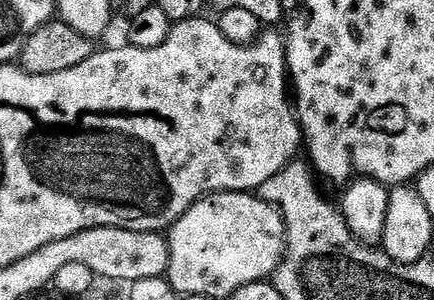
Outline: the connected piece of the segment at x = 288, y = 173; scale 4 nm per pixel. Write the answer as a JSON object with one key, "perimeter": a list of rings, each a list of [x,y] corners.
{"perimeter":[[[296,166],[285,168],[258,189],[259,198],[272,204],[284,217],[284,223],[288,227],[287,258],[303,261],[310,257],[348,257],[356,263],[364,261],[368,267],[384,267],[387,253],[383,249],[373,249],[361,243],[348,228],[343,210],[320,196],[320,191],[312,180],[313,172],[307,166]]]}

